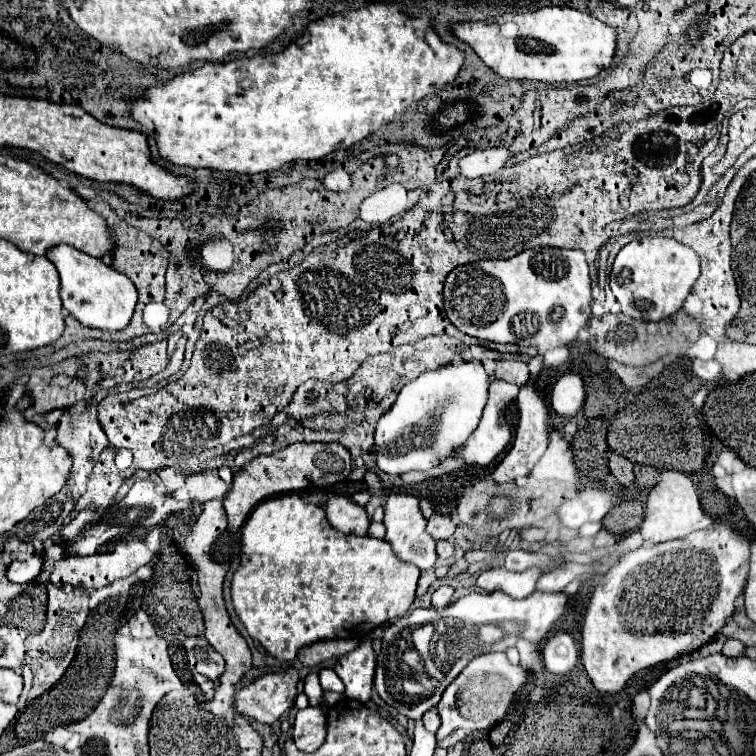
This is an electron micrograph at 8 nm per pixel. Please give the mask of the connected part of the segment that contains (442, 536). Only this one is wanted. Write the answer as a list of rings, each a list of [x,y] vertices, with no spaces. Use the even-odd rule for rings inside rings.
[[[433,514],[427,522],[427,532],[435,540],[447,540],[453,536],[455,524],[453,524],[451,516],[447,516],[447,514]]]

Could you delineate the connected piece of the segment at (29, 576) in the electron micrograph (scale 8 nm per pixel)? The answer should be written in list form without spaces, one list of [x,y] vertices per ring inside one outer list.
[[[35,552],[31,558],[27,558],[23,562],[13,560],[7,568],[7,578],[11,582],[21,582],[21,584],[23,582],[33,582],[39,576],[41,568],[43,568],[43,556],[39,552]]]

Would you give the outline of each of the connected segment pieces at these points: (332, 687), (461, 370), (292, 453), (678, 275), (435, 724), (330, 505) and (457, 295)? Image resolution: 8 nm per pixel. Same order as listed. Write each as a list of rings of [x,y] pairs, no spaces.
[[[323,668],[319,672],[319,680],[321,680],[321,688],[323,690],[329,690],[329,692],[339,692],[343,694],[345,692],[345,684],[341,682],[341,678],[335,674],[335,670],[331,668]]]
[[[463,362],[427,370],[407,382],[391,410],[377,422],[373,446],[377,468],[387,474],[405,474],[411,470],[431,470],[453,458],[481,420],[489,398],[489,380],[493,380],[493,376],[483,364]]]
[[[333,442],[333,444],[291,444],[283,450],[277,450],[269,456],[257,456],[251,462],[247,462],[235,476],[233,476],[233,488],[227,492],[223,506],[229,520],[229,530],[237,532],[243,522],[247,520],[249,512],[263,500],[275,494],[287,494],[297,492],[305,488],[327,488],[341,480],[345,480],[351,474],[351,454],[345,446]]]
[[[647,236],[633,240],[619,250],[611,270],[611,290],[621,304],[623,314],[645,322],[659,322],[683,306],[697,278],[699,256],[689,246],[675,238]]]
[[[429,710],[429,712],[423,716],[423,726],[425,726],[429,732],[433,732],[433,734],[439,730],[439,726],[441,726],[441,718],[437,716],[435,710]]]
[[[331,494],[325,502],[325,512],[327,512],[329,524],[335,530],[343,534],[357,534],[357,536],[367,534],[369,518],[365,514],[365,508],[355,504],[349,496]]]
[[[535,248],[507,260],[479,260],[457,266],[443,288],[447,318],[465,334],[535,346],[539,352],[569,346],[591,320],[591,278],[581,250]]]

